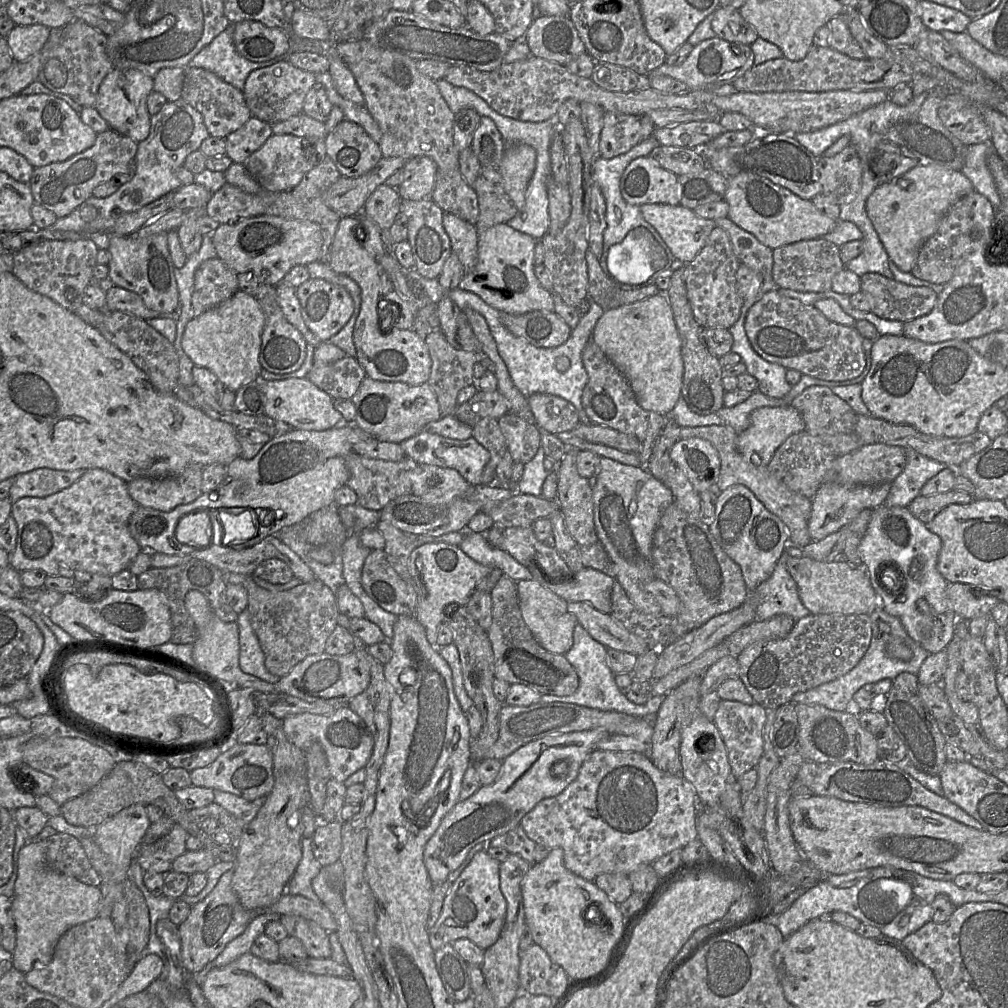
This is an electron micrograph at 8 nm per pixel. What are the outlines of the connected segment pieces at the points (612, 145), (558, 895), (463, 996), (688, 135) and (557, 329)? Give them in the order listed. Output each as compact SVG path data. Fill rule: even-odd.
M605 113L599 138L599 156L611 159L642 141L640 116Z
M553 848L543 861L532 864L524 876L521 890L525 921L531 929L533 942L540 945L566 971L569 978L586 978L602 973L615 959L625 938L628 916L623 916L619 904L610 899L594 881L586 880L568 870L563 856L562 848Z
M452 943L435 951L435 963L442 982L454 1001L464 1001L473 995L469 963Z
M692 121L675 126L656 128L652 136L659 146L675 146L694 149L706 144L726 129L718 121Z
M536 310L524 314L501 312L501 322L515 336L543 348L562 345L572 332L554 311Z

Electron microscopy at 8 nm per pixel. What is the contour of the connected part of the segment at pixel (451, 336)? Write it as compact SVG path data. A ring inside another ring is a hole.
M448 296L437 303L440 329L447 341L456 349L482 354L482 349L464 311Z

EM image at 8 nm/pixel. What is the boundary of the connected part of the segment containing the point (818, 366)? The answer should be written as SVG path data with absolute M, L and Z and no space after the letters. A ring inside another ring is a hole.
M777 290L765 293L747 312L744 328L754 351L768 362L797 370L802 375L825 381L846 381L868 373L871 356L866 356L863 338L856 327L837 324L828 320L813 305L781 295Z

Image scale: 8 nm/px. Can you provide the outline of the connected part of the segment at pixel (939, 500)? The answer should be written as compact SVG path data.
M953 490L931 496L918 496L907 507L910 513L923 524L931 522L935 516L950 505L967 505L975 500L974 496Z

